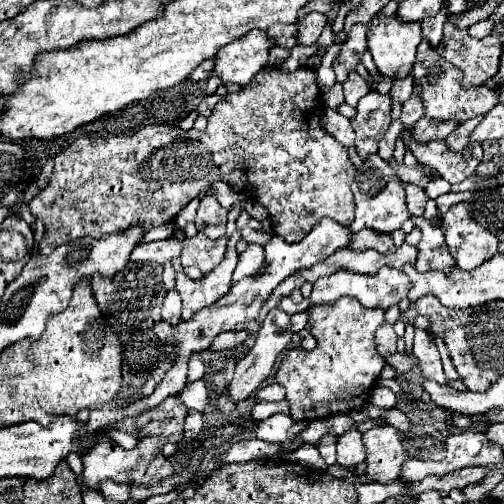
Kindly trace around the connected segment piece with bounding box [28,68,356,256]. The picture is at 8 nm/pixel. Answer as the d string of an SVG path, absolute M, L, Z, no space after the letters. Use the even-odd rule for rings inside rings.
M264 68L248 86L236 94L228 94L226 100L214 106L204 132L182 130L178 126L162 128L160 124L106 138L82 136L54 158L54 172L48 186L28 204L34 218L42 220L46 228L38 250L42 256L48 256L60 244L84 236L110 236L128 230L132 224L144 224L146 232L158 226L168 226L190 200L200 192L212 190L212 184L218 180L262 204L270 214L274 234L290 244L300 242L322 218L332 218L350 226L354 216L350 184L356 176L356 168L352 166L346 148L322 128L322 114L324 100L314 68L298 68L294 72Z

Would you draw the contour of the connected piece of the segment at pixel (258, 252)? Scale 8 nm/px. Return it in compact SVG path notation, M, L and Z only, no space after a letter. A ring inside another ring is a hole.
M250 242L250 244L248 244L248 248L240 254L238 266L236 266L234 276L232 276L232 278L234 278L234 282L238 282L238 280L240 280L240 278L244 278L244 276L252 276L252 274L260 268L262 260L264 260L264 248L262 248L260 244Z

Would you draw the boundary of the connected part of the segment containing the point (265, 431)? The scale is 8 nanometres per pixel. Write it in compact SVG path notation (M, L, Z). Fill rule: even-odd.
M274 414L266 420L256 422L254 436L264 442L288 442L294 440L296 434L300 434L306 426L294 422L288 414Z

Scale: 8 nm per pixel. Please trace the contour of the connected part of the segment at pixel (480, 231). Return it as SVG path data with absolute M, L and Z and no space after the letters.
M460 202L454 204L444 216L442 216L442 230L446 234L446 246L452 254L452 258L456 260L456 266L462 270L472 270L476 266L480 266L484 260L492 258L498 252L498 238L494 234L490 234L484 226L480 226L478 222L472 220L472 206L468 202Z

